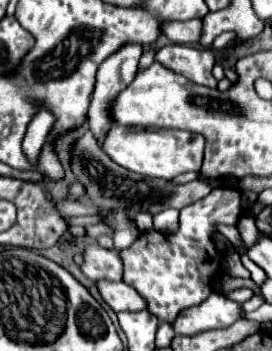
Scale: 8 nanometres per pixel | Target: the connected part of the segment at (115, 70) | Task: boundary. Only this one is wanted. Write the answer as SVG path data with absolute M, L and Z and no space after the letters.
M125 45L121 47L121 51L105 59L105 63L101 63L97 71L97 83L91 95L87 123L99 143L103 143L109 129L115 125L115 119L111 113L113 101L135 79L141 55L143 55L141 45Z

